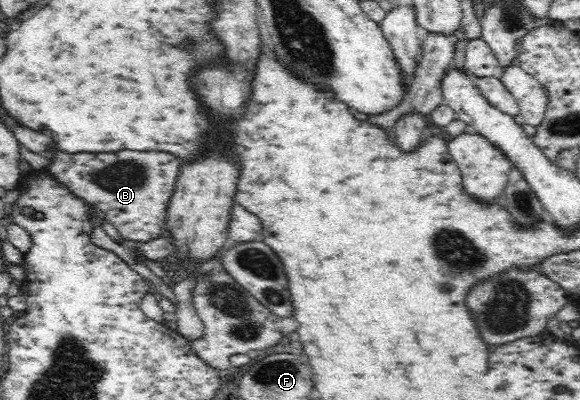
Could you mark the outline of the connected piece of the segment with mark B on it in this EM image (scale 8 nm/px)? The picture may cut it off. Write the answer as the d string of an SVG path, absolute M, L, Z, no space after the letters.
M119 150L119 152L57 152L55 154L55 171L53 162L48 163L46 172L58 181L63 181L67 190L83 199L89 206L101 209L105 218L115 226L117 234L125 240L133 242L145 242L167 234L165 229L166 205L171 198L172 189L175 188L175 178L179 174L180 158L175 158L169 152L149 150L149 152L137 152L137 150Z

